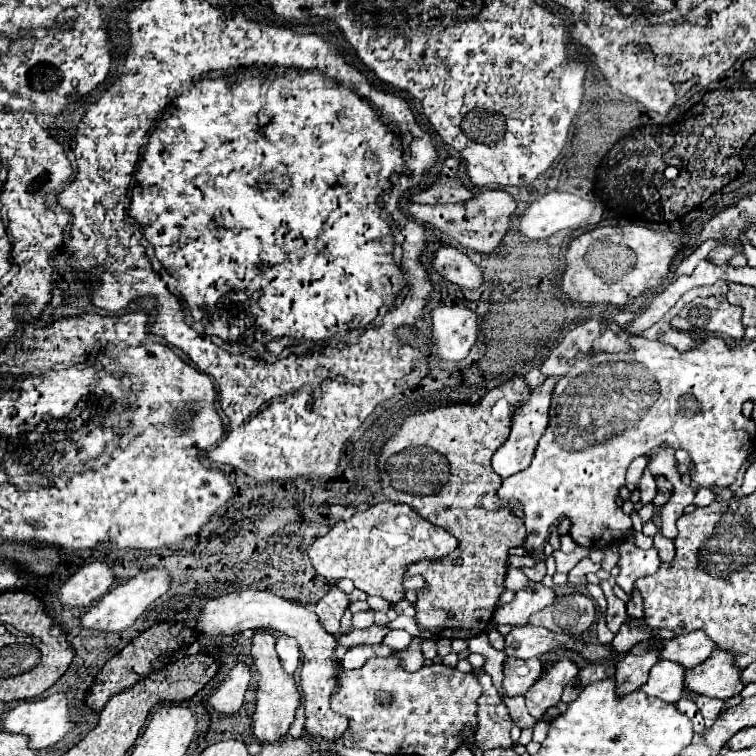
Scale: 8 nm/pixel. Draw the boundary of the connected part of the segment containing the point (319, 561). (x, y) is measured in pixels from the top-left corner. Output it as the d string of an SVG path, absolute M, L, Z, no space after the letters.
M385 500L369 506L367 510L355 512L349 520L335 522L325 536L317 538L311 544L309 558L315 572L323 578L349 578L355 582L355 588L373 596L383 596L385 600L395 604L403 600L405 588L401 586L401 582L407 564L425 558L443 558L455 548L457 540L453 534L439 526L433 526L407 504L395 504Z

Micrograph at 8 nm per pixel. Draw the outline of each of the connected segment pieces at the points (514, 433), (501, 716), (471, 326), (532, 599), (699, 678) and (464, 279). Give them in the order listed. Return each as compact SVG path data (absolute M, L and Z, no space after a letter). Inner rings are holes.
M549 376L541 386L533 388L531 390L531 398L521 404L515 414L513 414L513 420L511 420L511 434L507 438L507 442L493 454L493 470L501 476L501 478L507 478L515 472L521 472L523 468L527 468L531 464L531 458L533 458L533 452L537 448L537 442L539 438L543 436L545 428L547 428L547 422L549 422L549 406L551 406L551 394L553 394L553 388L555 384L559 382L559 376Z
M483 668L473 670L473 676L479 678L479 684L483 686L483 694L479 696L479 710L477 710L477 732L475 732L475 744L481 750L493 750L493 748L511 748L511 716L493 686L491 676Z
M437 306L431 310L431 322L431 342L437 356L447 362L463 360L477 338L477 314L461 306Z
M529 582L529 586L515 592L515 600L497 608L493 622L495 624L511 624L523 626L527 624L529 616L549 604L555 602L555 592L541 582Z
M715 650L703 664L685 672L685 688L711 698L727 700L743 690L741 668L735 668L731 652Z
M441 246L433 254L431 270L461 288L479 288L483 282L481 268L473 264L461 250L451 246Z

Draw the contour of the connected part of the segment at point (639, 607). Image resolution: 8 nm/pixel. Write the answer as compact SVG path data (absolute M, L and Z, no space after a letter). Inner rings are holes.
M633 590L631 600L627 602L627 612L631 618L643 618L643 600L641 600L637 590Z

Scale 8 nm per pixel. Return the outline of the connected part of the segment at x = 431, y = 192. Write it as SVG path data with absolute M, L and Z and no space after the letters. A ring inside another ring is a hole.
M449 156L443 162L443 170L441 170L437 182L431 184L429 188L421 190L419 194L413 194L411 202L423 202L423 204L437 204L437 202L441 202L441 204L445 204L445 202L465 202L465 200L469 200L473 196L471 190L467 190L455 178L457 164L459 164L459 160Z

